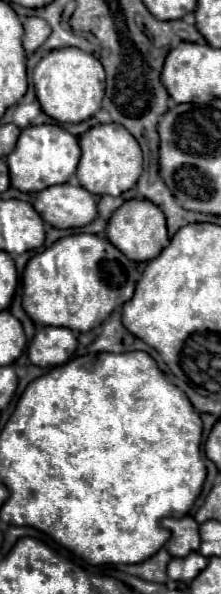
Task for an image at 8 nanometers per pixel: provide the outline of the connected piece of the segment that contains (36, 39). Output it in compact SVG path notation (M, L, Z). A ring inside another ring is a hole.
M27 17L23 27L25 27L23 47L25 47L27 55L31 55L51 35L51 27L41 17Z

